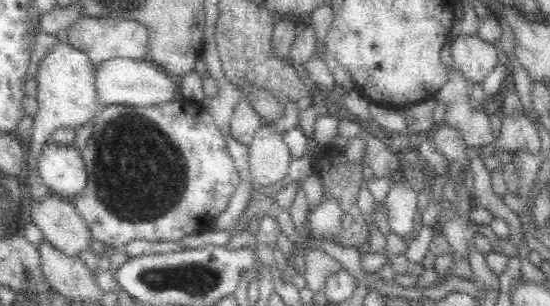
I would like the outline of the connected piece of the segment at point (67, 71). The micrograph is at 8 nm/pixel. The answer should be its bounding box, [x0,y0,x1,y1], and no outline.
[26,39,100,199]

